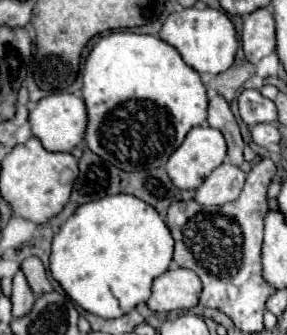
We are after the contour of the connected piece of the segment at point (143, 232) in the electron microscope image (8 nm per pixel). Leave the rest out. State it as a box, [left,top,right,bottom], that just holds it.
[49,194,175,318]

